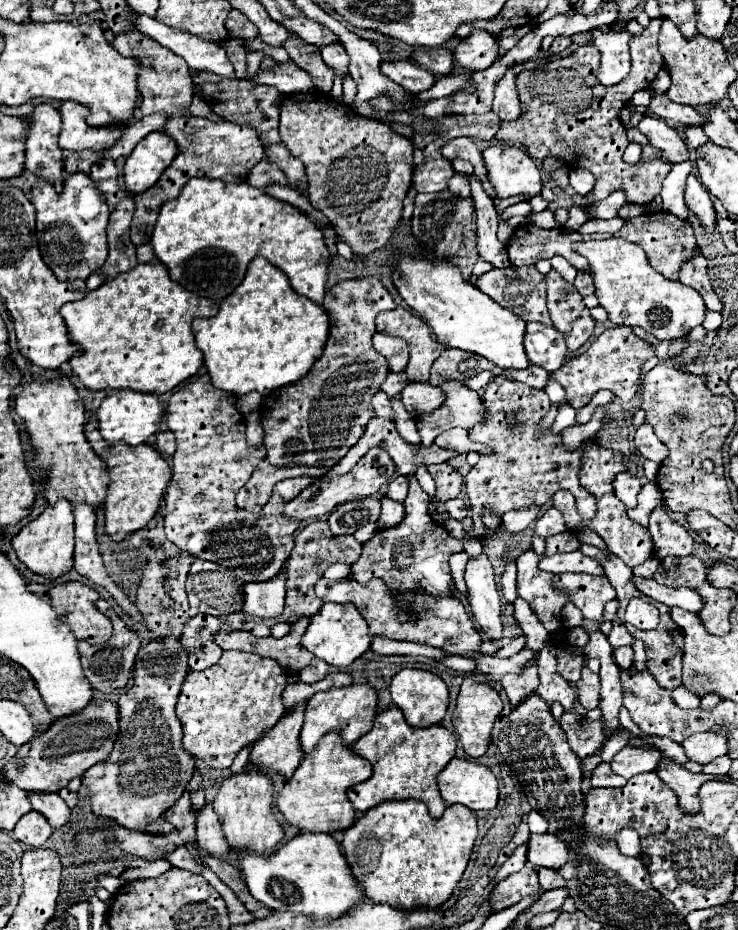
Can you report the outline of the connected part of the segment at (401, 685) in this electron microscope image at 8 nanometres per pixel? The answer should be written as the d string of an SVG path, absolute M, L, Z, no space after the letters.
M400 670L390 682L390 694L414 728L438 724L448 708L444 680L426 670Z

